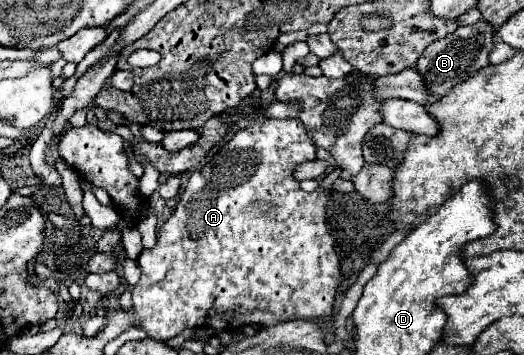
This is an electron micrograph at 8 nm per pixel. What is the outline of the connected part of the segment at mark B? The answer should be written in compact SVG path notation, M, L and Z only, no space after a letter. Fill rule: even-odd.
M479 20L477 24L471 24L471 26L461 26L461 28L457 28L455 34L429 44L423 52L423 56L419 58L417 68L419 68L419 72L423 72L423 76L427 76L427 90L431 92L431 96L435 96L435 100L439 100L455 84L467 80L469 76L473 76L475 72L485 68L489 64L491 48L493 48L493 26L485 20Z

